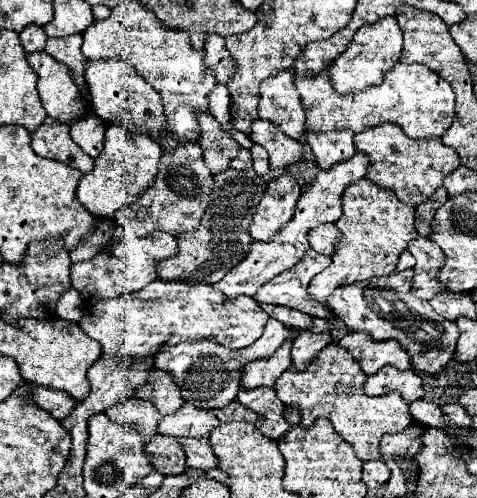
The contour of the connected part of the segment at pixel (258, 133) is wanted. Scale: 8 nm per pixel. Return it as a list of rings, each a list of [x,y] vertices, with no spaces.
[[[255,119],[251,123],[251,141],[257,145],[263,145],[269,153],[269,165],[271,169],[277,167],[289,167],[303,159],[303,147],[297,139],[287,137],[275,123],[265,119]]]

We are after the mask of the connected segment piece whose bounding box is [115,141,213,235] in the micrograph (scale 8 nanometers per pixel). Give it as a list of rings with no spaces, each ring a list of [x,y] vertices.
[[[187,141],[185,145],[179,145],[173,153],[163,151],[155,183],[133,205],[119,209],[115,213],[115,221],[123,227],[131,225],[137,235],[147,235],[151,231],[165,231],[171,235],[195,231],[209,205],[211,189],[213,173],[203,163],[203,151],[199,143]]]

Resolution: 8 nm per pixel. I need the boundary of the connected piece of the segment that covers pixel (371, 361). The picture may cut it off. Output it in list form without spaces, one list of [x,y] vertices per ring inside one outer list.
[[[347,333],[339,345],[353,355],[367,375],[377,373],[383,365],[393,365],[401,371],[411,369],[411,357],[397,341],[373,341],[365,333]]]

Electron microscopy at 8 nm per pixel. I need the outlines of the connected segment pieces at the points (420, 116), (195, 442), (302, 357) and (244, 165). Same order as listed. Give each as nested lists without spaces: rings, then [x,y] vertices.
[[[417,63],[393,65],[379,87],[369,87],[355,95],[339,95],[333,91],[329,69],[313,77],[295,77],[295,87],[303,101],[309,131],[351,129],[353,133],[361,133],[379,123],[397,123],[411,139],[435,139],[449,129],[455,117],[455,93],[449,83],[429,67]]]
[[[181,437],[181,447],[185,449],[187,467],[193,469],[213,469],[217,467],[217,457],[207,439],[187,439]]]
[[[301,331],[301,335],[293,341],[291,347],[291,357],[293,357],[293,367],[297,371],[307,369],[307,365],[313,361],[313,357],[329,345],[333,339],[329,335],[313,335],[309,331]]]
[[[241,149],[241,151],[237,153],[237,157],[231,161],[229,167],[231,167],[231,169],[239,169],[239,171],[249,169],[249,167],[251,167],[251,153],[249,153],[249,149]]]

